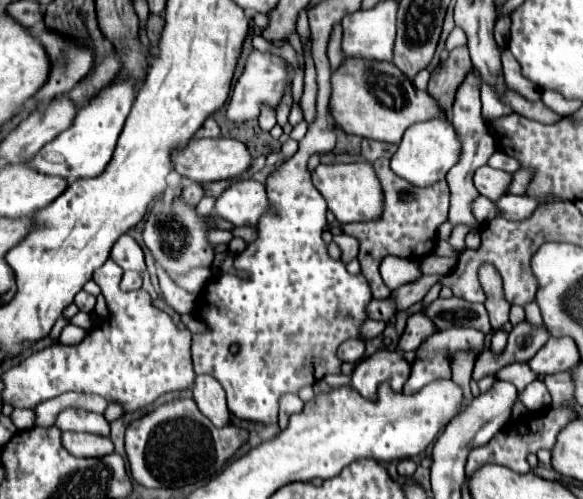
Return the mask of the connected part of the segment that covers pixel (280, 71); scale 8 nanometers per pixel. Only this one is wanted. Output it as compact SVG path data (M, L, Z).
M251 52L245 72L239 78L239 82L235 84L231 98L229 98L229 106L227 106L227 118L231 122L245 122L251 118L259 116L259 104L269 102L273 108L277 108L283 90L285 90L285 82L287 82L287 72L285 72L285 62L275 56L275 54L263 54L263 52Z

